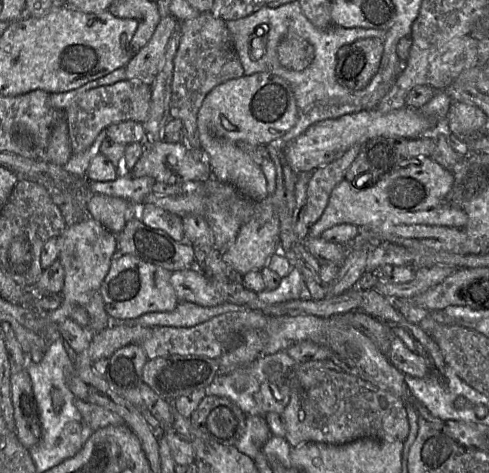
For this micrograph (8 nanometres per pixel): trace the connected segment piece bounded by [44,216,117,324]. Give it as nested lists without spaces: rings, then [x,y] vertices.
[[[90,216],[73,225],[68,225],[58,237],[59,259],[64,268],[62,305],[54,311],[44,312],[45,317],[56,324],[73,316],[76,307],[84,307],[99,288],[109,272],[111,262],[117,255],[117,237],[112,231]]]

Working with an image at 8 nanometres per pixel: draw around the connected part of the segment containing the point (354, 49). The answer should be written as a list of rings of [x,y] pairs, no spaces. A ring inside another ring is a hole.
[[[364,38],[347,45],[344,56],[337,59],[337,82],[351,90],[366,88],[378,71],[384,42],[379,38]]]

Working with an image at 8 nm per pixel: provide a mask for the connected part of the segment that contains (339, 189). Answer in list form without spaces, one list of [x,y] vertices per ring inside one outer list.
[[[425,156],[404,162],[367,188],[357,188],[343,179],[331,192],[323,214],[310,226],[307,236],[320,237],[324,230],[342,223],[354,224],[370,233],[383,233],[393,226],[412,224],[463,229],[467,224],[466,213],[448,200],[453,181],[451,171]]]

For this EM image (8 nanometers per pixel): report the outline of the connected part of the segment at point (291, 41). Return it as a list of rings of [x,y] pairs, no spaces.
[[[285,36],[277,47],[280,65],[287,70],[301,71],[314,59],[314,48],[299,36]]]

